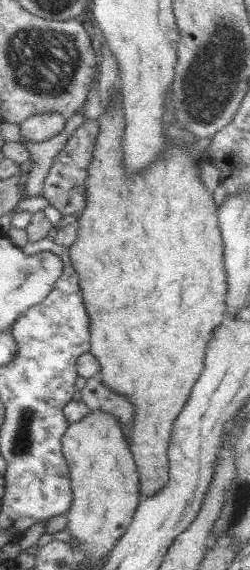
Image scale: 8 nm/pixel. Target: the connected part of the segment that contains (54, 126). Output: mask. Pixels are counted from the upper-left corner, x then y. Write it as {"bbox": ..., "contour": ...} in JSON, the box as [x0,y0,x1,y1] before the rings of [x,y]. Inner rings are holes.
{"bbox":[19,112,66,143],"contour":[[[55,112],[33,114],[19,124],[23,141],[33,141],[33,143],[45,143],[61,132],[65,126],[66,119]]]}

